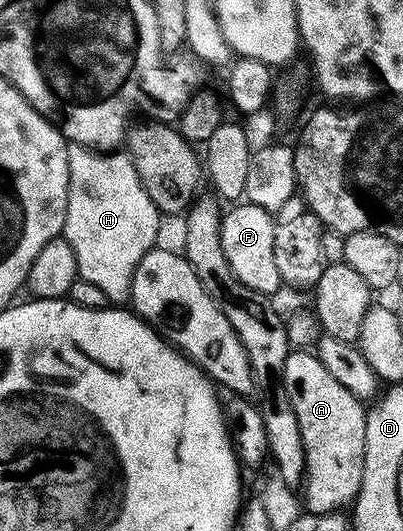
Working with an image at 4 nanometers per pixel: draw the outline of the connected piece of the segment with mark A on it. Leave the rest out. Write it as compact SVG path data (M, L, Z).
M309 349L290 350L283 381L287 397L297 414L299 433L305 446L305 477L303 480L303 507L310 515L331 515L342 510L341 506L352 504L357 498L363 481L363 437L365 436L366 404L357 399L343 385L335 381L316 354Z

